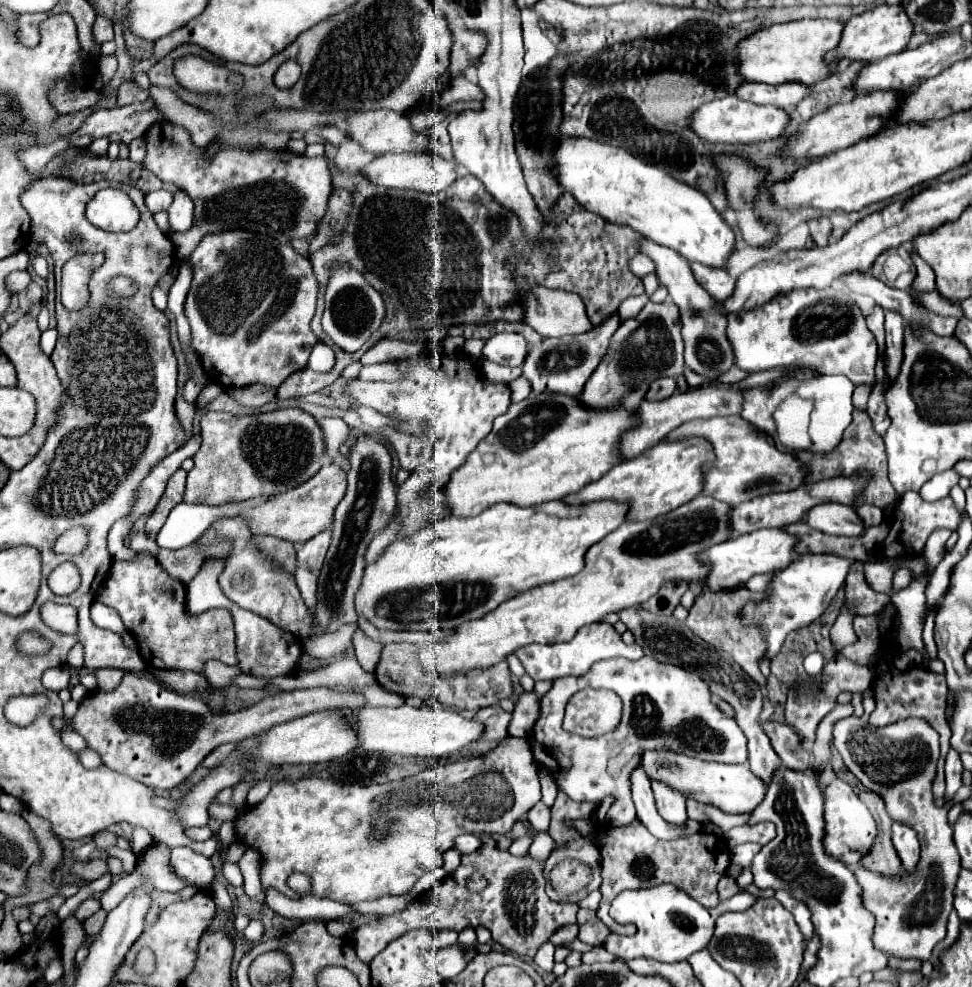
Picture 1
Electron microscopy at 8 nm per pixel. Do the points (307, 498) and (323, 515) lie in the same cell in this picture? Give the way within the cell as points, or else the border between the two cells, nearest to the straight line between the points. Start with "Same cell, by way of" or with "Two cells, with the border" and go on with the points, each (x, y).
Same cell, by way of (315, 506)

